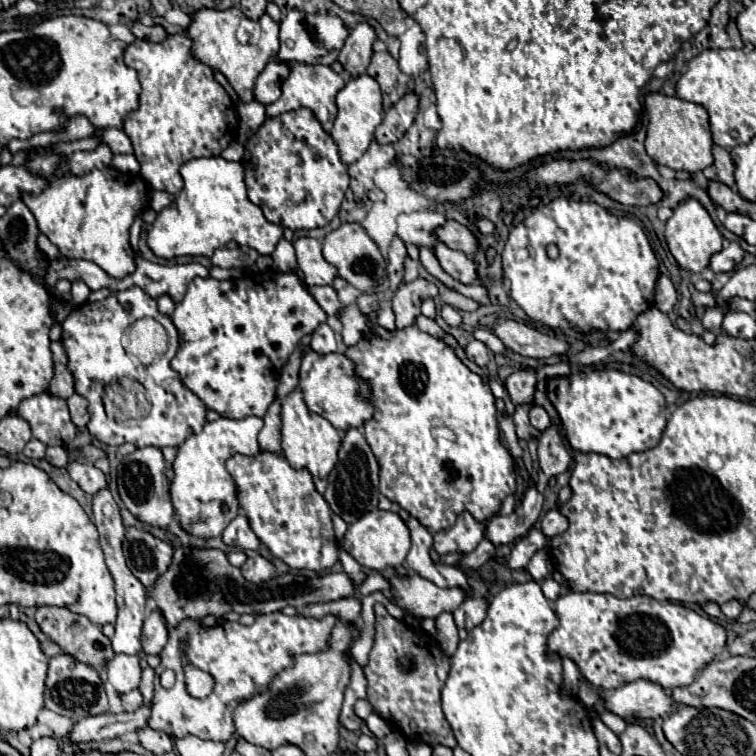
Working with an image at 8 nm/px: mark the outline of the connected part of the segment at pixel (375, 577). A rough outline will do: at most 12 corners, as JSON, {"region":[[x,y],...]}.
{"region":[[371,571],[361,585],[361,595],[387,591],[389,583],[377,571]]}

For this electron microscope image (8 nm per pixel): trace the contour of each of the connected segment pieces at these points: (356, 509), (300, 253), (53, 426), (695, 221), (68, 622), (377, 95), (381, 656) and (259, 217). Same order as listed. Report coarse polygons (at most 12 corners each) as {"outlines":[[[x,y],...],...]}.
{"outlines":[[[345,431],[323,497],[345,523],[377,509],[379,467]],[[321,241],[293,243],[307,285],[331,285],[337,269],[325,261]],[[49,391],[23,399],[17,413],[33,437],[67,447],[77,427],[67,401]],[[695,199],[665,227],[679,267],[703,273],[723,249],[721,233]],[[37,607],[35,621],[63,653],[103,669],[109,637],[65,607]],[[369,73],[337,93],[331,137],[341,161],[357,161],[383,119]],[[375,605],[367,701],[405,737],[453,749],[451,663]],[[191,159],[157,215],[157,257],[227,241],[271,255],[283,227],[249,201],[241,163]]]}

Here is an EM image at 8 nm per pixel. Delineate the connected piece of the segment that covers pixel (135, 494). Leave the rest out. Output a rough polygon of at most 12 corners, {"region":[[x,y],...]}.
{"region":[[159,447],[125,455],[119,495],[141,521],[175,515],[171,471]]}

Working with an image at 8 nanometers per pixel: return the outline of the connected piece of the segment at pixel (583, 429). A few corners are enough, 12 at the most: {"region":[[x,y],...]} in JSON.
{"region":[[617,369],[555,377],[569,443],[611,459],[655,447],[663,393]]}

